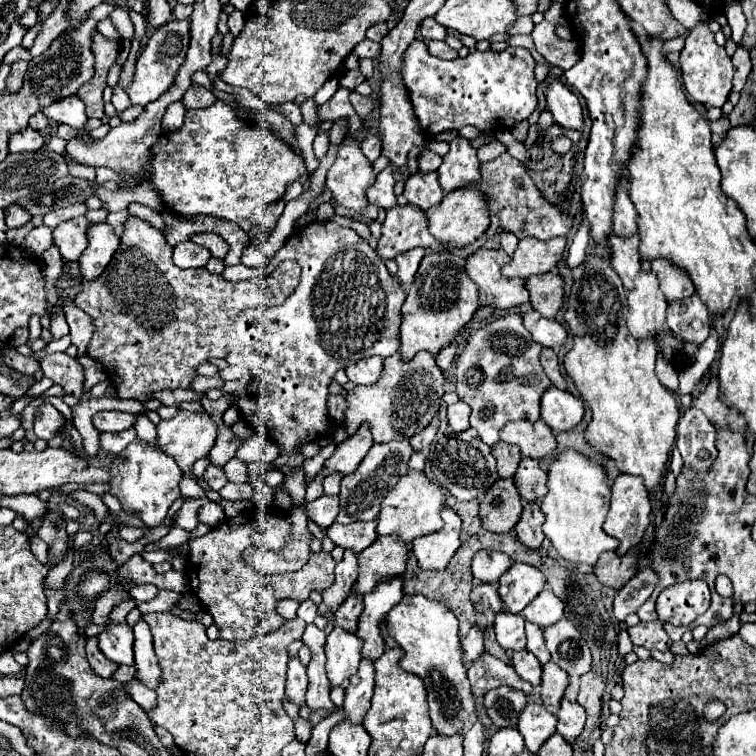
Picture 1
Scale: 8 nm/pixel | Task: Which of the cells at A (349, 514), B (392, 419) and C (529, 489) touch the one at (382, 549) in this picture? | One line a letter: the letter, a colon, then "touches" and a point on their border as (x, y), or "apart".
A: apart
B: apart
C: apart

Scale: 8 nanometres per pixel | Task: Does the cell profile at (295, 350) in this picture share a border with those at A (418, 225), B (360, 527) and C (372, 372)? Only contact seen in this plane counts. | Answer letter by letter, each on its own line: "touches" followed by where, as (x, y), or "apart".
A: touches (378, 254)
B: apart
C: touches (363, 358)

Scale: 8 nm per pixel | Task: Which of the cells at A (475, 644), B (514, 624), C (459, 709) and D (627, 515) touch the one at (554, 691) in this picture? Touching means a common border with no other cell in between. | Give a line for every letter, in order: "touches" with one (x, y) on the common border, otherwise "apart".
A: apart
B: apart
C: apart
D: apart

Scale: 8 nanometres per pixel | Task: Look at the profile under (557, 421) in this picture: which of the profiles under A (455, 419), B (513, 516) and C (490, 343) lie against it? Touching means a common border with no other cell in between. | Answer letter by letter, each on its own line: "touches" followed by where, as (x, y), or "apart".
A: apart
B: apart
C: touches (540, 401)

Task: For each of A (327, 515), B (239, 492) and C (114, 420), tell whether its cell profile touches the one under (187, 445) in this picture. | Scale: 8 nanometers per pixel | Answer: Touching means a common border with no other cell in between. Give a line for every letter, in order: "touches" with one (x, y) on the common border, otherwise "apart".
A: apart
B: apart
C: apart

